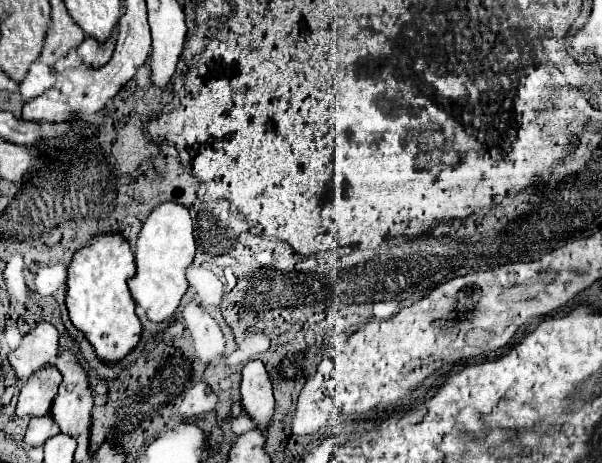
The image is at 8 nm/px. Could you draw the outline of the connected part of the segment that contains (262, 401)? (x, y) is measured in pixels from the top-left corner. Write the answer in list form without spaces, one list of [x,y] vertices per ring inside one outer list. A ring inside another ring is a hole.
[[[250,361],[244,365],[240,395],[242,407],[250,415],[250,419],[256,421],[260,431],[268,431],[276,411],[276,399],[262,361]]]

